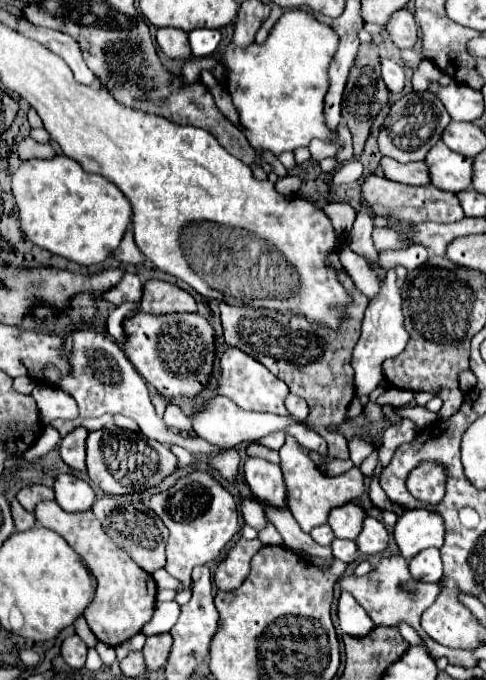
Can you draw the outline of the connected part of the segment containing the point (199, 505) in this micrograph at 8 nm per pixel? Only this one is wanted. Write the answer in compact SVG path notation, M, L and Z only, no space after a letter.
M199 468L179 478L167 492L153 494L151 510L163 520L169 530L165 570L183 584L183 590L191 588L193 566L215 560L223 546L233 538L233 534L239 532L237 498L225 490L209 472Z

